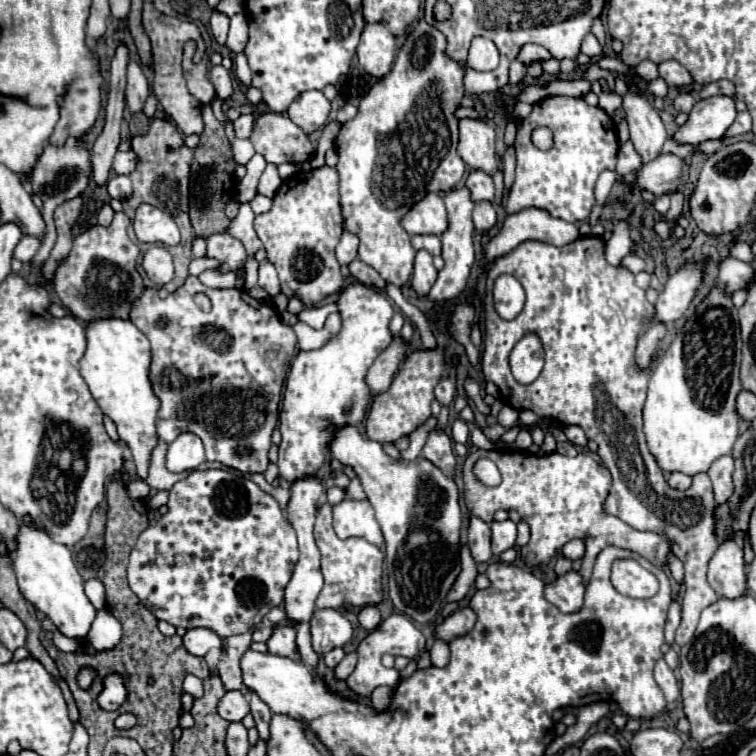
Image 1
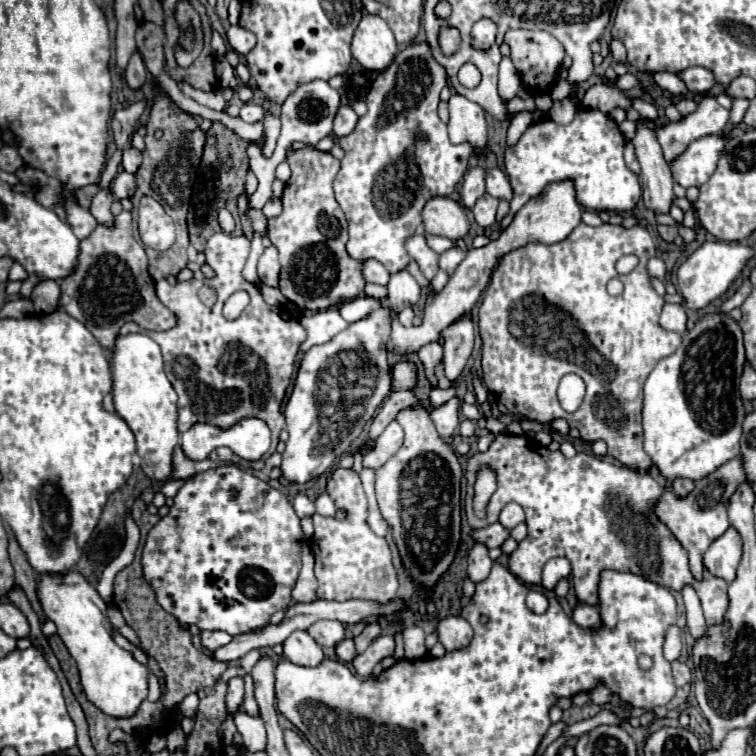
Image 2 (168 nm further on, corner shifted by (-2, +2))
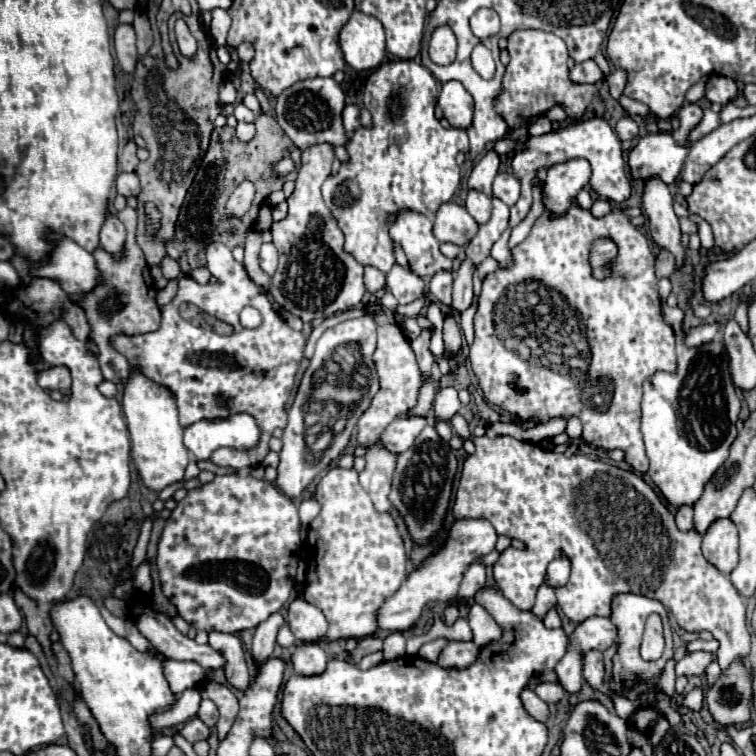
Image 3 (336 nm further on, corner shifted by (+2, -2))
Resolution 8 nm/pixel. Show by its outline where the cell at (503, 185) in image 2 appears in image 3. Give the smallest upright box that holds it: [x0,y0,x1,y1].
[492,174,520,206]

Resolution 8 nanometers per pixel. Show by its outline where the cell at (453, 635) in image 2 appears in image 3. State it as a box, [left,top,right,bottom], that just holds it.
[436,640,476,668]

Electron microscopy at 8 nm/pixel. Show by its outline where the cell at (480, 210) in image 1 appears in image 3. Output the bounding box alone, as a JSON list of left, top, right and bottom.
[466,190,492,224]

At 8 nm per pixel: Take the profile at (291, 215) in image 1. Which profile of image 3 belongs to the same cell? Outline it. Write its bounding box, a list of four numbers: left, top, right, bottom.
[270,144,366,322]

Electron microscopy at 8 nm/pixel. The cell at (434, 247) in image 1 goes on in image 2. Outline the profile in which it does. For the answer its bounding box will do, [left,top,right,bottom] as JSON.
[428,236,456,254]

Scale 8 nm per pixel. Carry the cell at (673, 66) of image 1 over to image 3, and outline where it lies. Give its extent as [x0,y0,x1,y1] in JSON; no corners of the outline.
[706,76,738,104]

